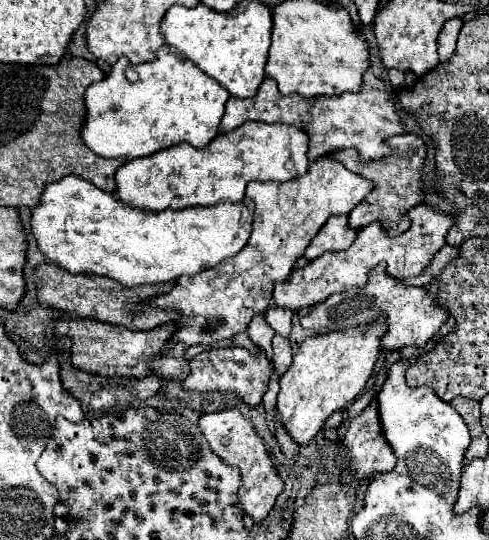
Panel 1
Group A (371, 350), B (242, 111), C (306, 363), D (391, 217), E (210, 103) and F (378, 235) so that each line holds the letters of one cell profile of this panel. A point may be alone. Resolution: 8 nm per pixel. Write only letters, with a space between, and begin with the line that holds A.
A C
B
D
E
F

